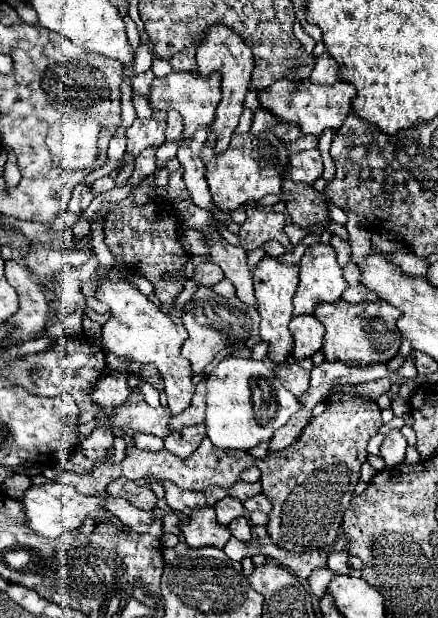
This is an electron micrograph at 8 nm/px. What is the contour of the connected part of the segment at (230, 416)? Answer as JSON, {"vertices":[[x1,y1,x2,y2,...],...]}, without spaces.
{"vertices":[[222,359,212,369,206,387,206,433,208,439,220,449,250,451,260,441,270,439,274,431,286,425,294,413,304,409,298,397,286,391,280,383,274,383,274,371,266,363,254,359]]}

